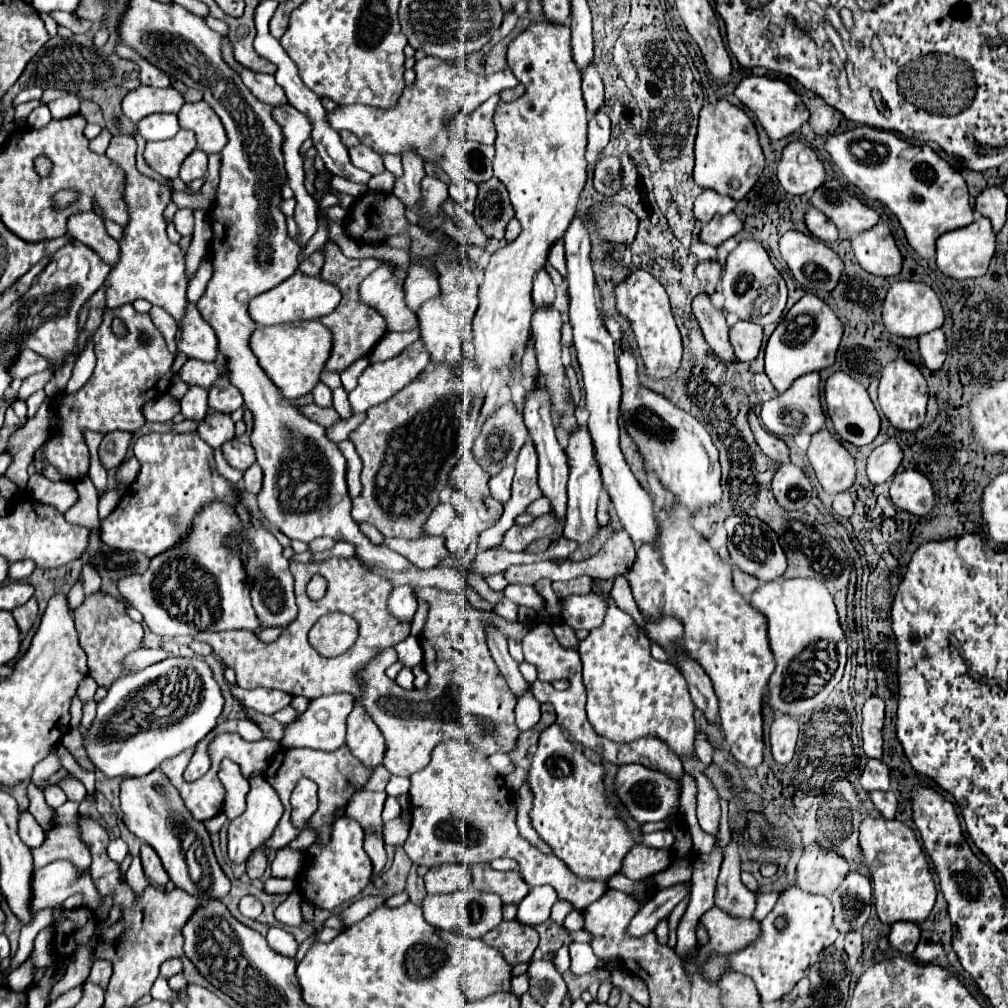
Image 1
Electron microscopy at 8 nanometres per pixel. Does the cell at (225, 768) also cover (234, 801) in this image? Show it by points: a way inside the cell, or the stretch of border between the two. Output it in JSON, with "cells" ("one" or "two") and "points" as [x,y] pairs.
{"cells":"one","points":[[232,784]]}

